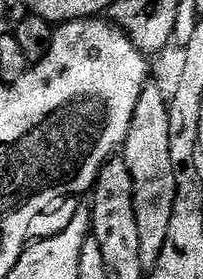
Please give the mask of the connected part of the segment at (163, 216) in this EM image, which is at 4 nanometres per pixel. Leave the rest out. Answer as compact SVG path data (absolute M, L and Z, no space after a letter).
M154 82L146 83L140 94L140 102L136 102L136 114L132 114L132 126L120 149L120 156L126 161L134 183L134 209L136 230L140 234L140 254L143 258L157 258L164 250L168 226L172 226L172 210L178 197L178 173L172 166L168 96Z

